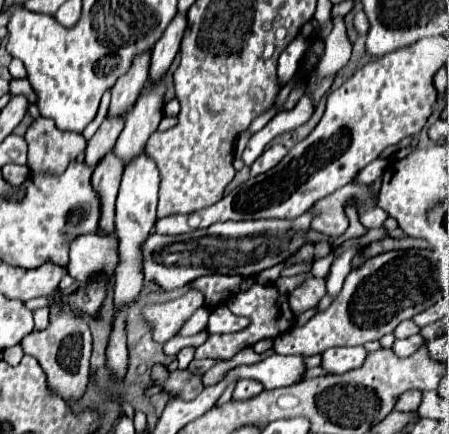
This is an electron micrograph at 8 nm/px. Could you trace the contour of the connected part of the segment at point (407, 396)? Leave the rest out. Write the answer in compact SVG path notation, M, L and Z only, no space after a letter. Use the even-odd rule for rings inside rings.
M406 391L398 397L398 403L394 405L396 411L402 411L402 413L410 413L410 411L416 411L422 403L422 395L420 391Z

